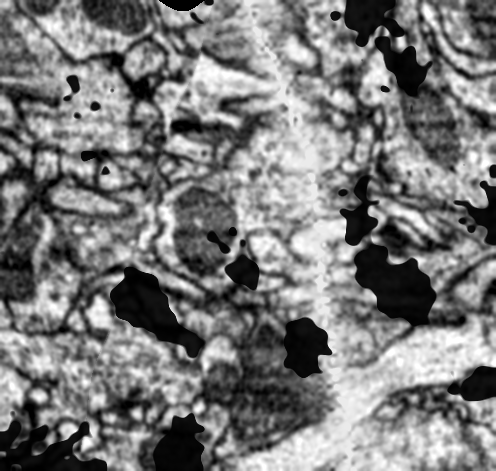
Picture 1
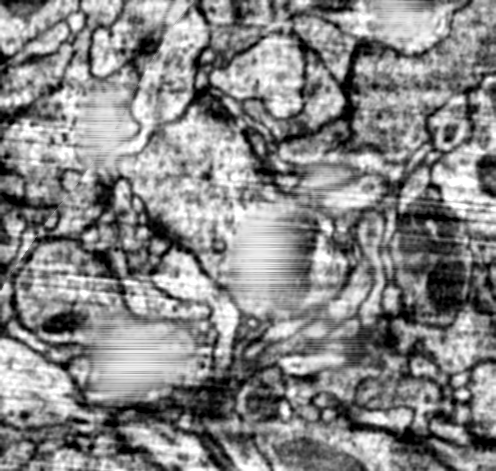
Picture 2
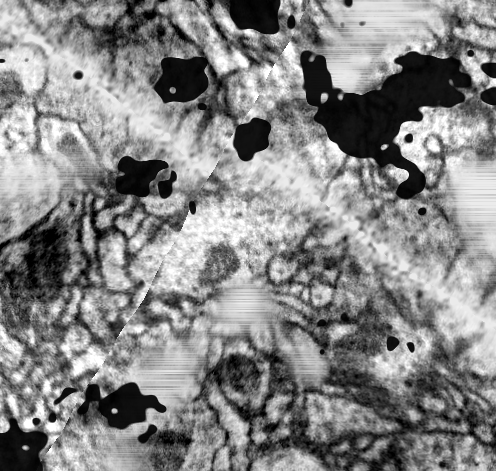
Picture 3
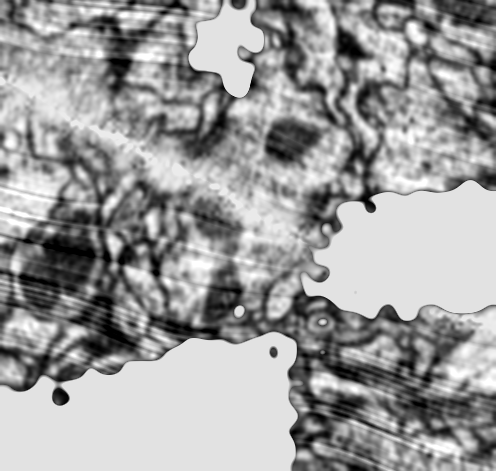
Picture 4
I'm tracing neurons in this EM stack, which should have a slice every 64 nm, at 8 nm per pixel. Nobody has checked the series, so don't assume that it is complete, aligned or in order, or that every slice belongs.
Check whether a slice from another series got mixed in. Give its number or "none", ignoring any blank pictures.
none

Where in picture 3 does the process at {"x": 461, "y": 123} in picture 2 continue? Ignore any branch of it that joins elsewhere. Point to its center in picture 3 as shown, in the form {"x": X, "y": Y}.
{"x": 63, "y": 140}

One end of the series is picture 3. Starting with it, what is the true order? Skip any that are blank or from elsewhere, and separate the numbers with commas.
3, 4, 2, 1

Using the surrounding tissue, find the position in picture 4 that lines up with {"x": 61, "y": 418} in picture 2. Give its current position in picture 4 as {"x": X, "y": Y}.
{"x": 433, "y": 403}

